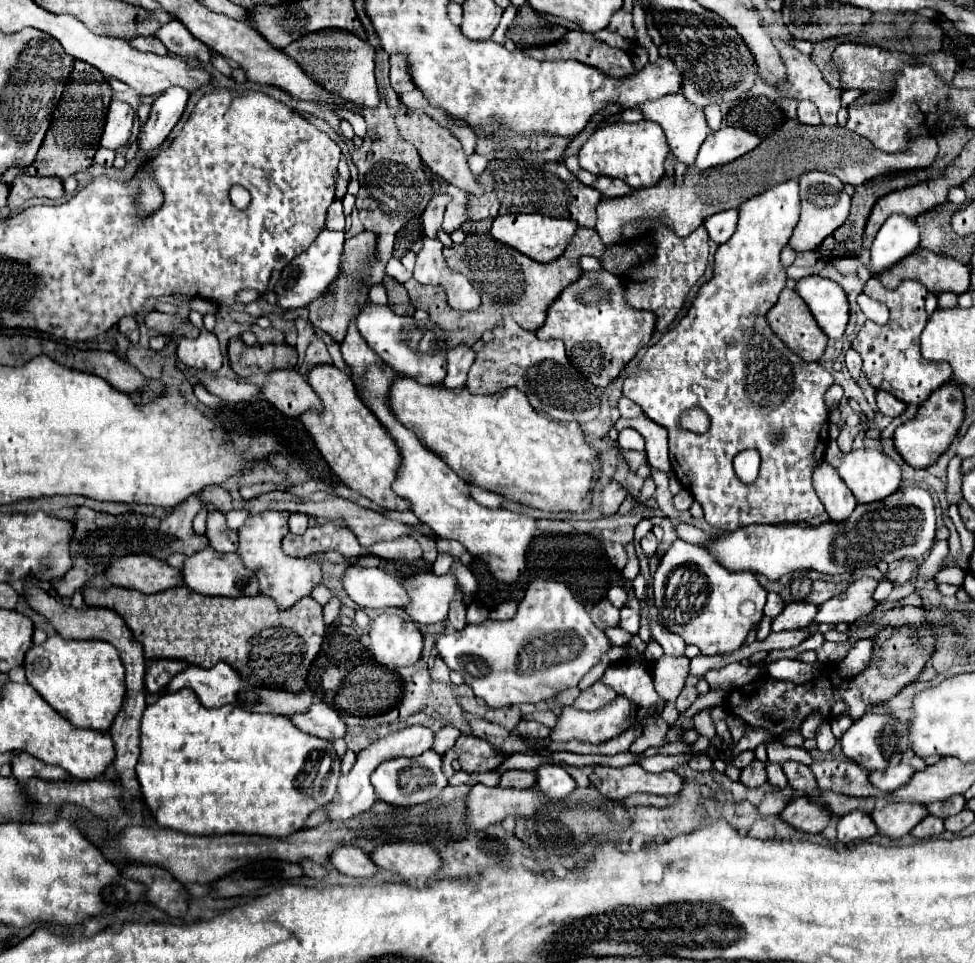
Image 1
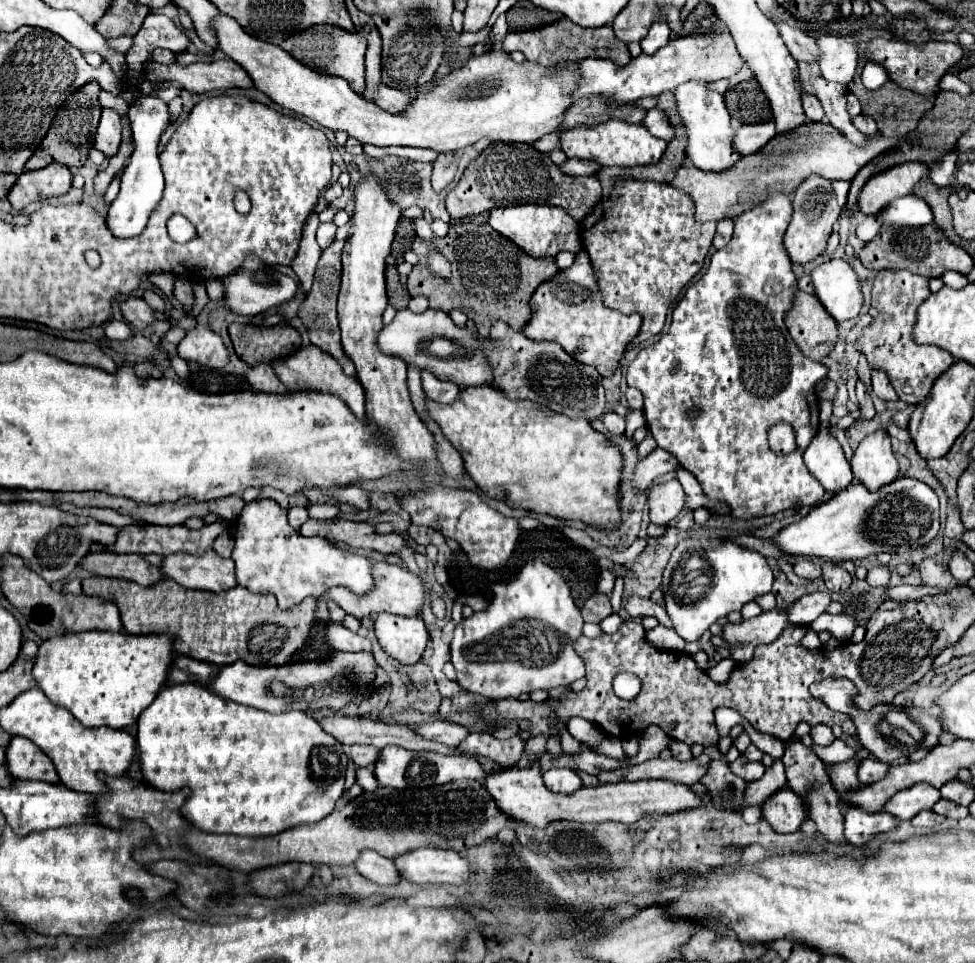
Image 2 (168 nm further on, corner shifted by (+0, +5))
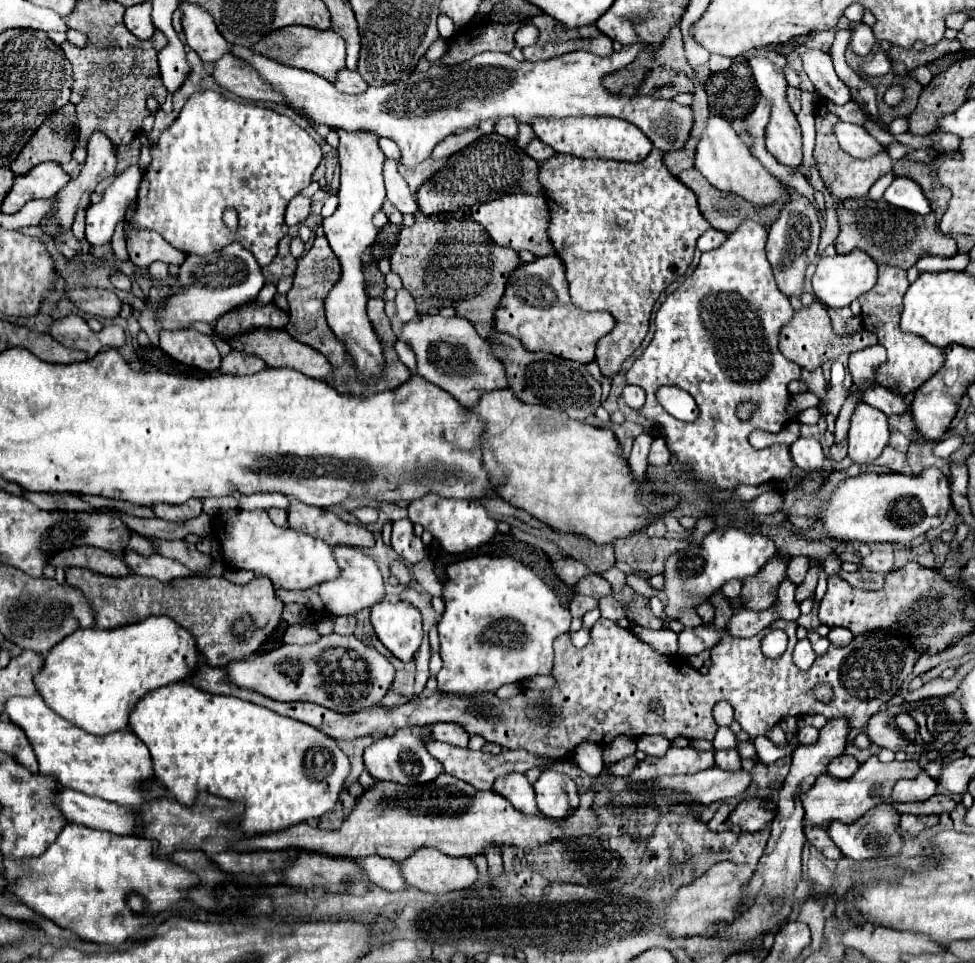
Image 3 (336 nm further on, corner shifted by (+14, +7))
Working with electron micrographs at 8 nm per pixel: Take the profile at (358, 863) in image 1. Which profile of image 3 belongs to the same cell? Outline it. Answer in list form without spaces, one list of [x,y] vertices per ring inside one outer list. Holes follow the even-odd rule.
[[[368,856],[368,858],[360,860],[358,864],[368,874],[368,878],[374,884],[378,884],[380,888],[392,890],[392,892],[406,888],[398,862],[392,862],[388,858],[380,858],[380,856]]]

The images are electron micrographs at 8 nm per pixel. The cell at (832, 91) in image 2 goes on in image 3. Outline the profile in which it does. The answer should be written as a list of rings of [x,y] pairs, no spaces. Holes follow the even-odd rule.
[[[840,122],[836,126],[836,138],[844,152],[860,160],[868,160],[884,150],[884,146],[876,138],[872,138],[864,126]]]

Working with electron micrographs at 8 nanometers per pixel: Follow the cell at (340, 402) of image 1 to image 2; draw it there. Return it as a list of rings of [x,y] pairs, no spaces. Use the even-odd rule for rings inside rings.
[[[308,346],[308,348],[300,348],[298,352],[294,352],[294,356],[288,356],[284,360],[278,360],[272,364],[276,370],[276,376],[282,380],[282,384],[294,392],[294,390],[318,390],[318,392],[326,392],[332,396],[338,396],[358,420],[366,420],[366,410],[364,410],[364,390],[360,386],[360,382],[356,378],[348,378],[340,364],[328,354],[322,352],[318,346]]]

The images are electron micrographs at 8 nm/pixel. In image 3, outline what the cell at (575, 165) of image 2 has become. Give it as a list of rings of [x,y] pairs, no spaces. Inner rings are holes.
[[[532,138],[532,142],[524,148],[524,152],[530,156],[530,158],[534,158],[536,162],[544,162],[544,160],[548,160],[548,158],[552,158],[556,152],[552,150],[552,148],[548,148],[544,142],[540,142],[538,138]]]

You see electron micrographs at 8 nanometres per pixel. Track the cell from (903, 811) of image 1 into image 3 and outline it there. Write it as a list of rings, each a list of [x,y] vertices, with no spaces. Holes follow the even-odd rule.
[[[920,772],[916,778],[912,780],[900,780],[894,786],[892,792],[892,800],[896,802],[916,802],[916,800],[928,800],[930,796],[936,794],[936,780],[930,778],[926,772]]]

